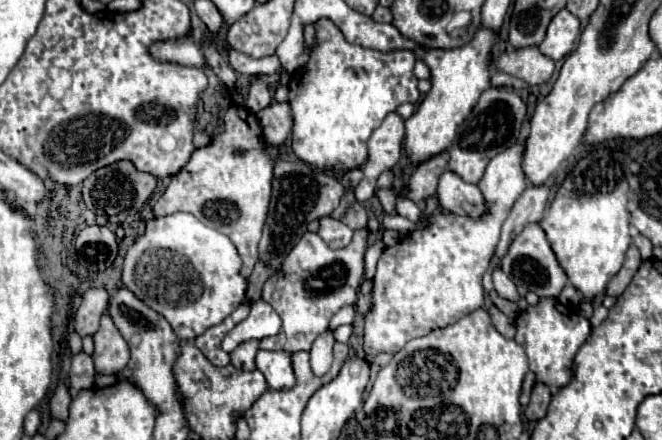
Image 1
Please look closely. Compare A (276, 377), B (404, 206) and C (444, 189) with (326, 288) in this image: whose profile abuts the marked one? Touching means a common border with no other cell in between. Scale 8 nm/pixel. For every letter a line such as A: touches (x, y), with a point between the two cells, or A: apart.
A: touches (284, 351)
B: apart
C: apart

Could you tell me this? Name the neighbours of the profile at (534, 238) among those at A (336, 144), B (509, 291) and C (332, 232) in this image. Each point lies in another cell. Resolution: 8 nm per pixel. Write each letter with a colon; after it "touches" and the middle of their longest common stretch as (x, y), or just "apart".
A: apart
B: touches (507, 276)
C: apart

